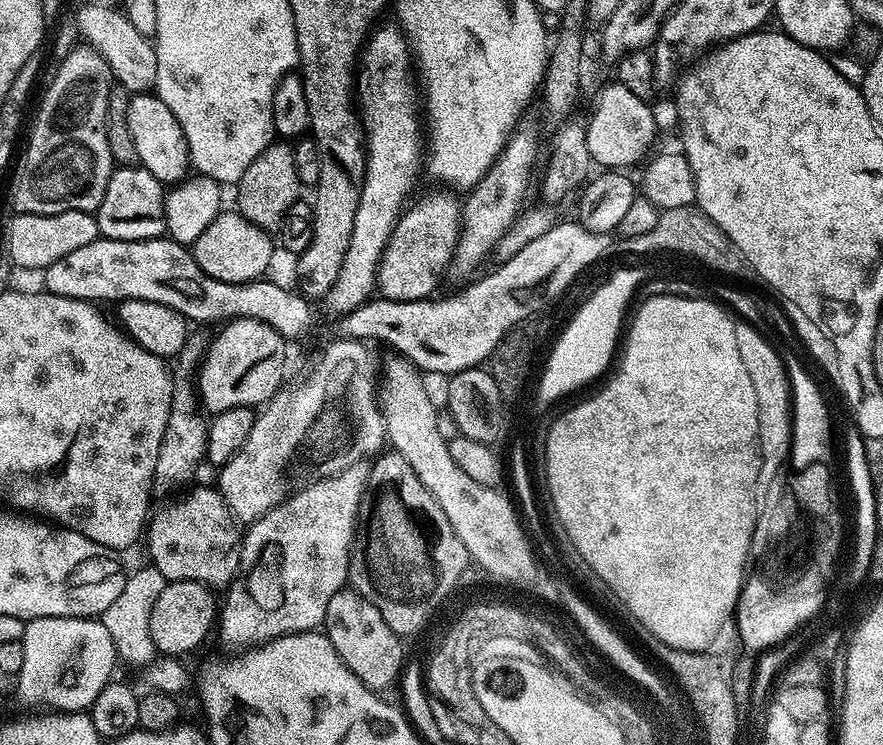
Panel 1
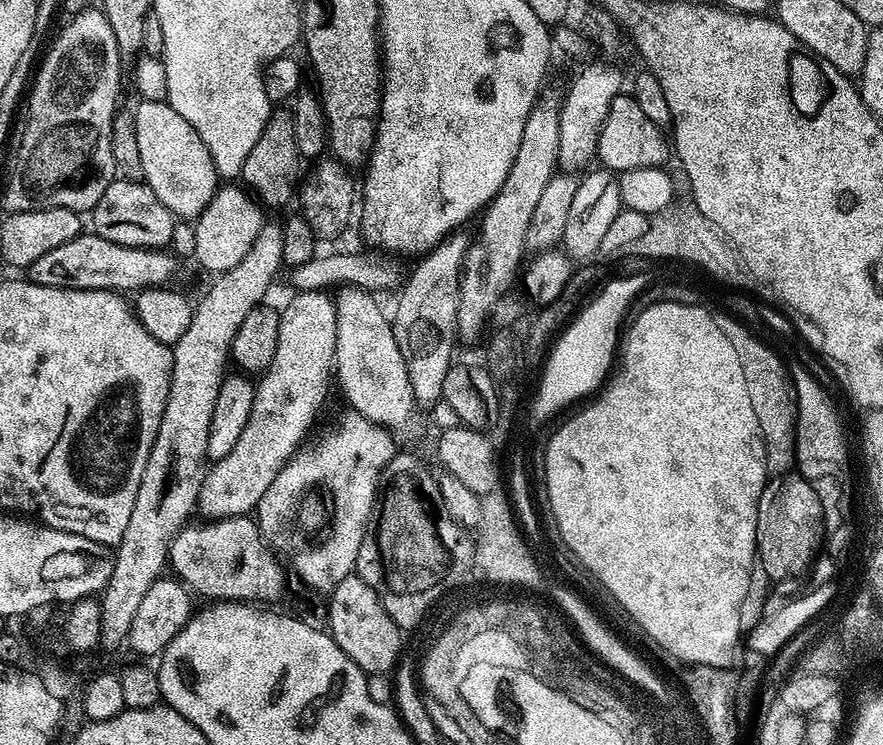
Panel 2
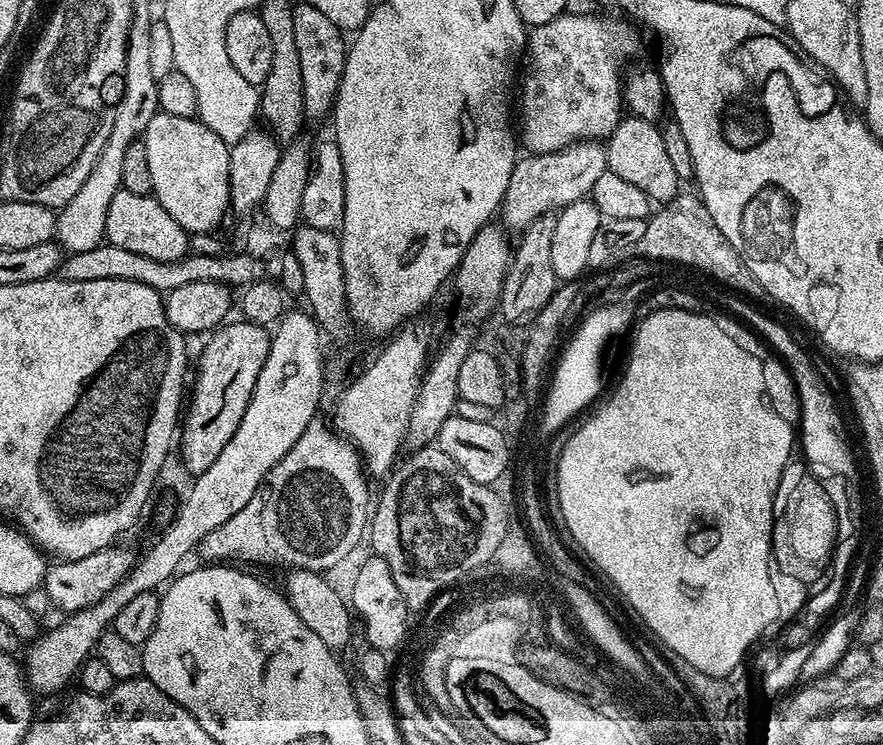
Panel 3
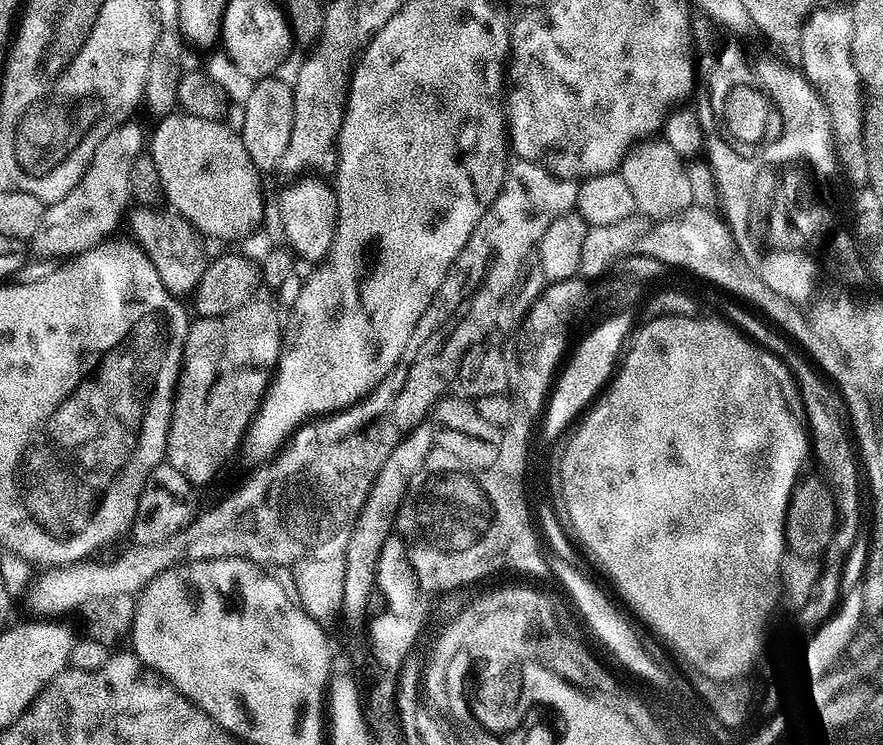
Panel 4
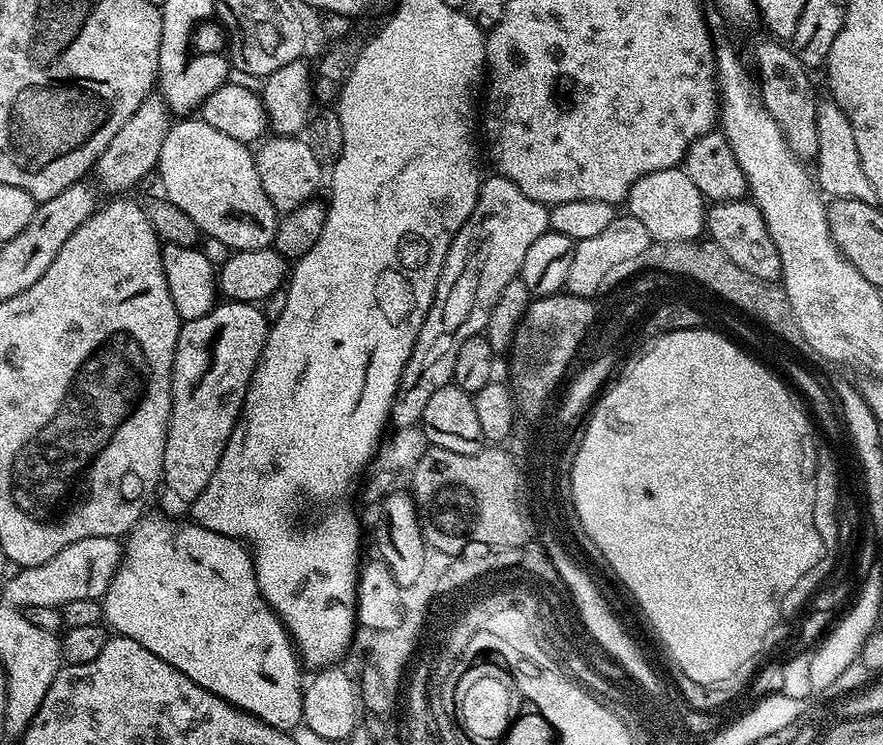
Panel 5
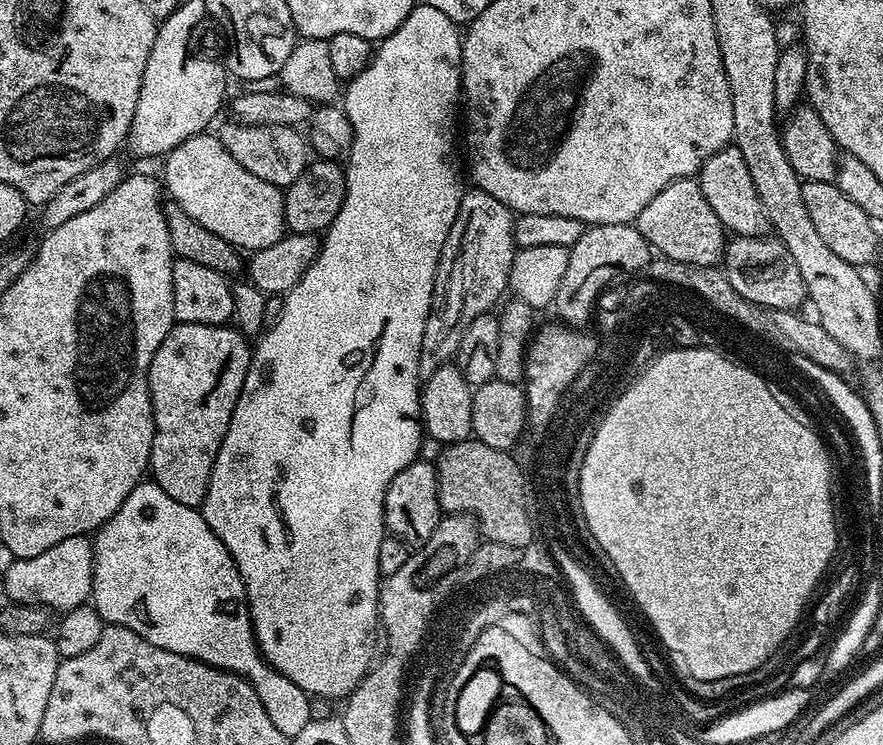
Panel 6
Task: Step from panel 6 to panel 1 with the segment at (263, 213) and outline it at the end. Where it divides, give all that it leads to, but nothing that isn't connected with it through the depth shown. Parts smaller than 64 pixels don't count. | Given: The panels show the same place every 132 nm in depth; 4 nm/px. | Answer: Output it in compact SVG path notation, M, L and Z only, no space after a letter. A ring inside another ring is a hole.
M136 94L128 102L128 125L134 134L134 146L138 150L139 167L150 170L165 186L175 186L189 175L190 155L188 142L178 118L155 94Z

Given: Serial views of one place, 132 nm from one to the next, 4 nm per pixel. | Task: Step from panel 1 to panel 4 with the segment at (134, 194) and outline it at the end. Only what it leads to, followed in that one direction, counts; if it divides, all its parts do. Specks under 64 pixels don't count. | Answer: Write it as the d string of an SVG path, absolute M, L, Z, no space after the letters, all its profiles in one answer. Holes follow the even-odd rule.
M136 206L131 209L126 220L126 224L132 227L131 239L140 245L146 258L150 258L150 262L154 262L154 270L158 270L158 278L162 278L162 286L166 286L170 295L177 298L191 297L196 291L198 282L202 282L202 274L208 269L210 263L208 256L204 253L204 240L201 233L197 232L189 220L184 219L183 216L179 214L170 216L156 211L160 210L155 210L150 206Z

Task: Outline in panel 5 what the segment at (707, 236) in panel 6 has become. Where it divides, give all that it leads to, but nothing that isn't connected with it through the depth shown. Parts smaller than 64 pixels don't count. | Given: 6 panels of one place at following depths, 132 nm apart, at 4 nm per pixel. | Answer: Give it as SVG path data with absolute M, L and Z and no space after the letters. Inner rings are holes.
M683 167L654 170L654 174L638 178L638 182L630 186L626 207L627 215L638 218L638 222L646 226L646 234L650 234L655 243L686 242L701 239L705 235L706 199L690 182Z

